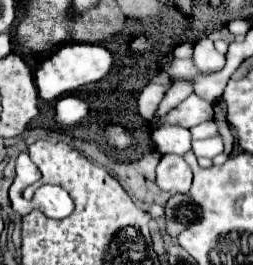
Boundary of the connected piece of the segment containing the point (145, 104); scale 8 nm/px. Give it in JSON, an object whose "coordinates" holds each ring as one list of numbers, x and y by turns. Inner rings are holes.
{"coordinates":[[147,84,141,94,139,94,139,114,145,120,151,120,159,108,159,102,163,100,163,94,167,92,169,86,157,86,157,84]]}

